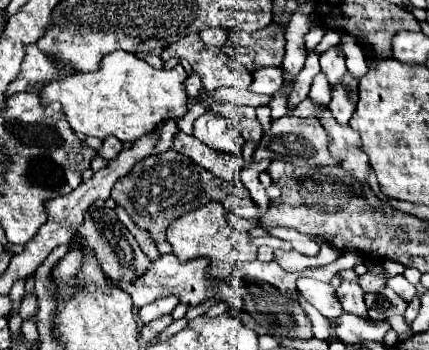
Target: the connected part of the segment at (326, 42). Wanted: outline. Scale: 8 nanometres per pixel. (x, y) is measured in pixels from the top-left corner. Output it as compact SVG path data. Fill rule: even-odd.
M327 29L321 42L312 51L321 55L332 46L337 45L340 41L341 35L341 31L336 31L336 29Z

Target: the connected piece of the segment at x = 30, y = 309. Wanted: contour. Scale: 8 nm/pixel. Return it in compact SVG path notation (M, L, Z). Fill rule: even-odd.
M25 293L22 297L19 315L23 320L32 318L35 320L38 309L37 297L35 294Z

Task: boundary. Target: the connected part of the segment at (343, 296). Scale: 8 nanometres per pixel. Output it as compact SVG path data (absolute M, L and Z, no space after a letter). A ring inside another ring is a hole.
M342 281L342 285L336 289L336 297L346 313L366 317L366 305L364 305L364 291L356 281Z

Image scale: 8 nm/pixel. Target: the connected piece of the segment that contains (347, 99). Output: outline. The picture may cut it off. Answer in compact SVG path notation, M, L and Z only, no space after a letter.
M346 73L342 85L336 85L332 89L332 101L330 101L328 109L340 125L348 125L348 121L356 109L356 101L358 101L356 87L358 87L358 81L350 73Z

